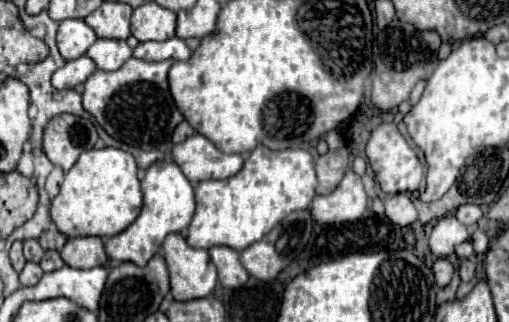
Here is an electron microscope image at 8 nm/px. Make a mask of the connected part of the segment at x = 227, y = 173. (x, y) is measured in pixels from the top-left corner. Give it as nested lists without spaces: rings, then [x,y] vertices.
[[[194,134],[190,140],[176,144],[172,156],[192,184],[202,180],[226,180],[234,176],[244,164],[244,156],[220,152],[202,134]]]

